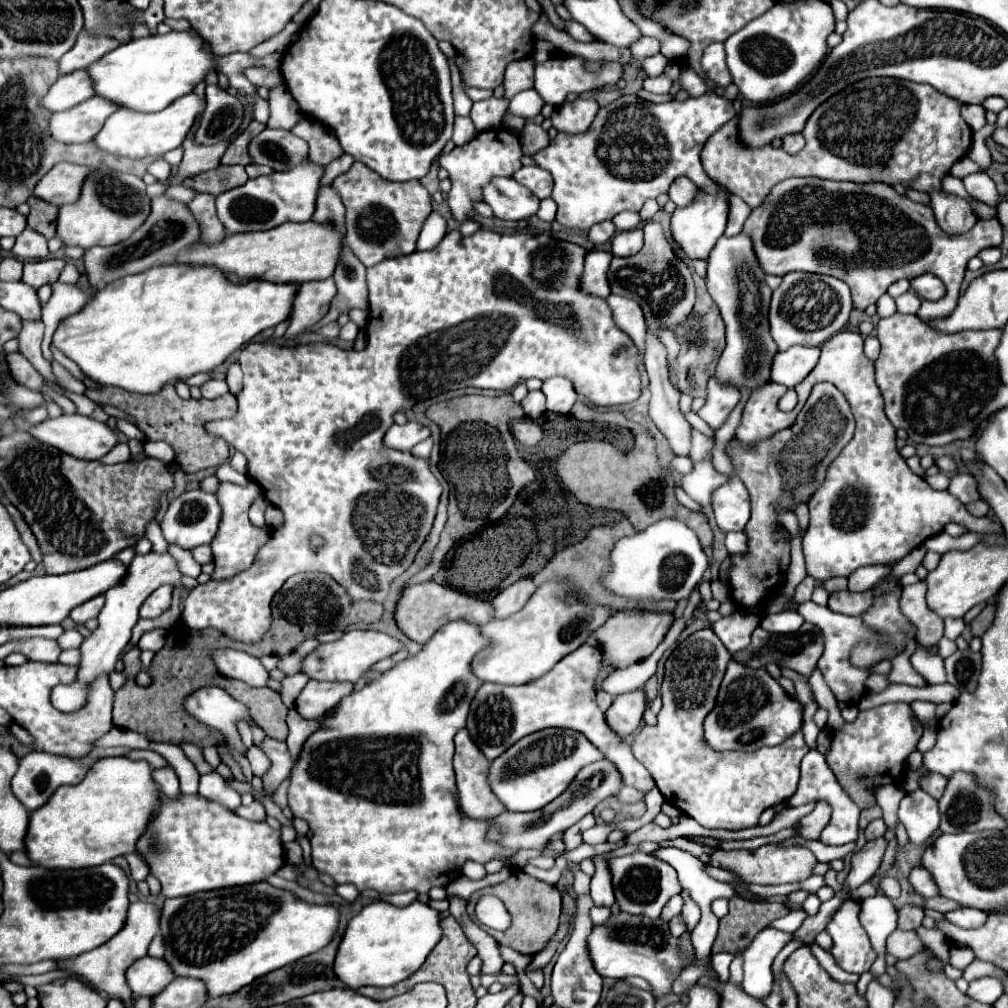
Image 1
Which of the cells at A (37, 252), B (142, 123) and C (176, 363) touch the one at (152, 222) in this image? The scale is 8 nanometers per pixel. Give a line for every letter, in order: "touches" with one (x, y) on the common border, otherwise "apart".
A: apart
B: apart
C: touches (134, 273)

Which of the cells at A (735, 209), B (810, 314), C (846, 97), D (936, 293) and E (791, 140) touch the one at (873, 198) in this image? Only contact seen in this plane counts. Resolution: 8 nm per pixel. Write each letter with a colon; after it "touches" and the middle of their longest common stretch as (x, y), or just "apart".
A: touches (744, 221)
B: touches (827, 275)
C: touches (821, 178)
D: touches (938, 278)
E: apart

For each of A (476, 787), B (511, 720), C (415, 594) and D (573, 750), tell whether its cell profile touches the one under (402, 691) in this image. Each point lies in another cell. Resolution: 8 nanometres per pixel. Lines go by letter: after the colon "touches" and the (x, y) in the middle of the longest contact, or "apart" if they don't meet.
A: touches (458, 789)
B: touches (469, 704)
C: touches (449, 622)
D: touches (559, 794)

